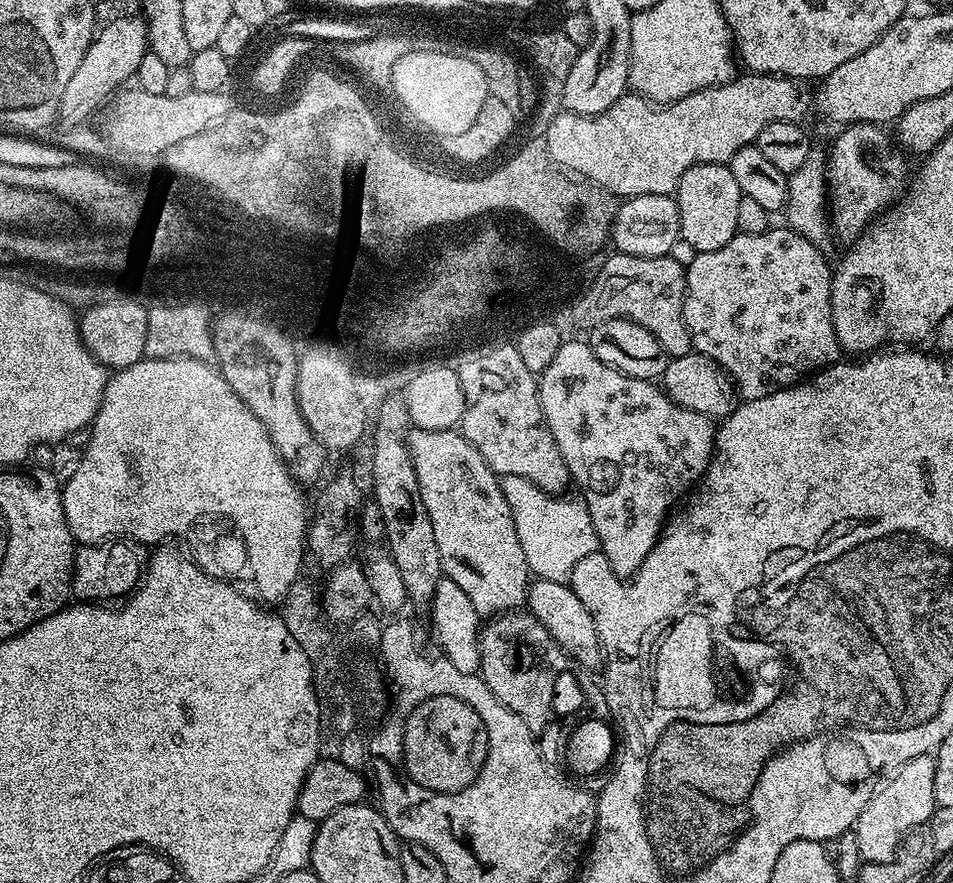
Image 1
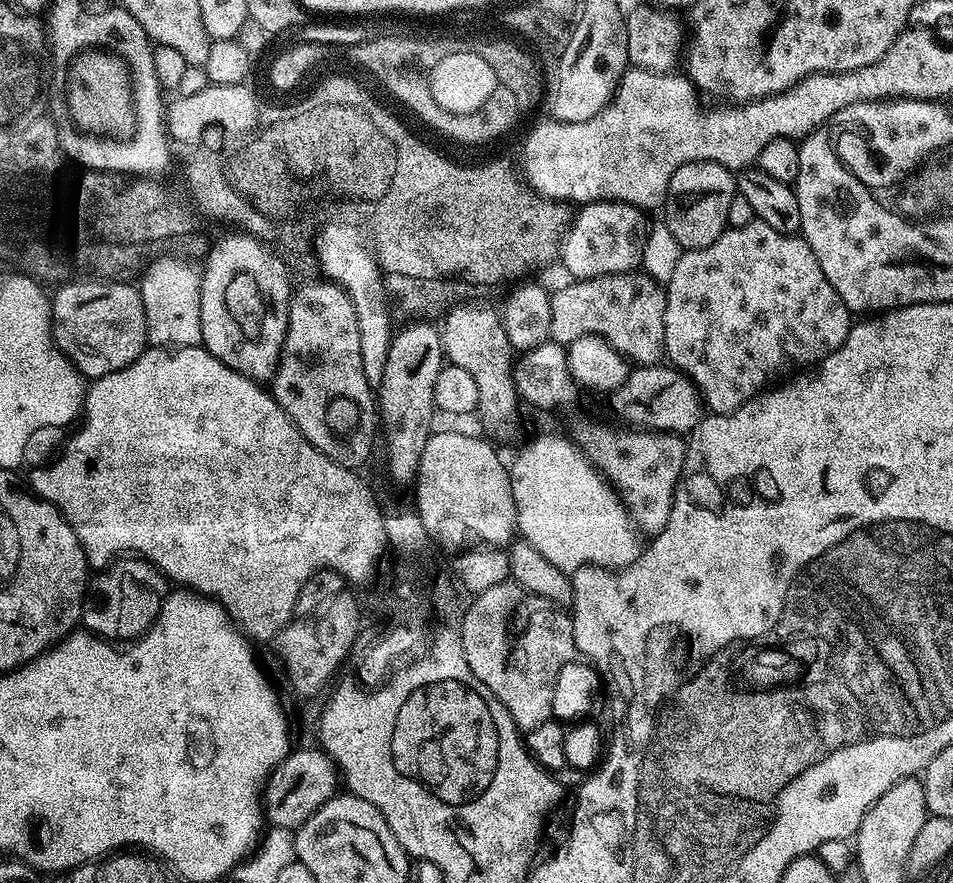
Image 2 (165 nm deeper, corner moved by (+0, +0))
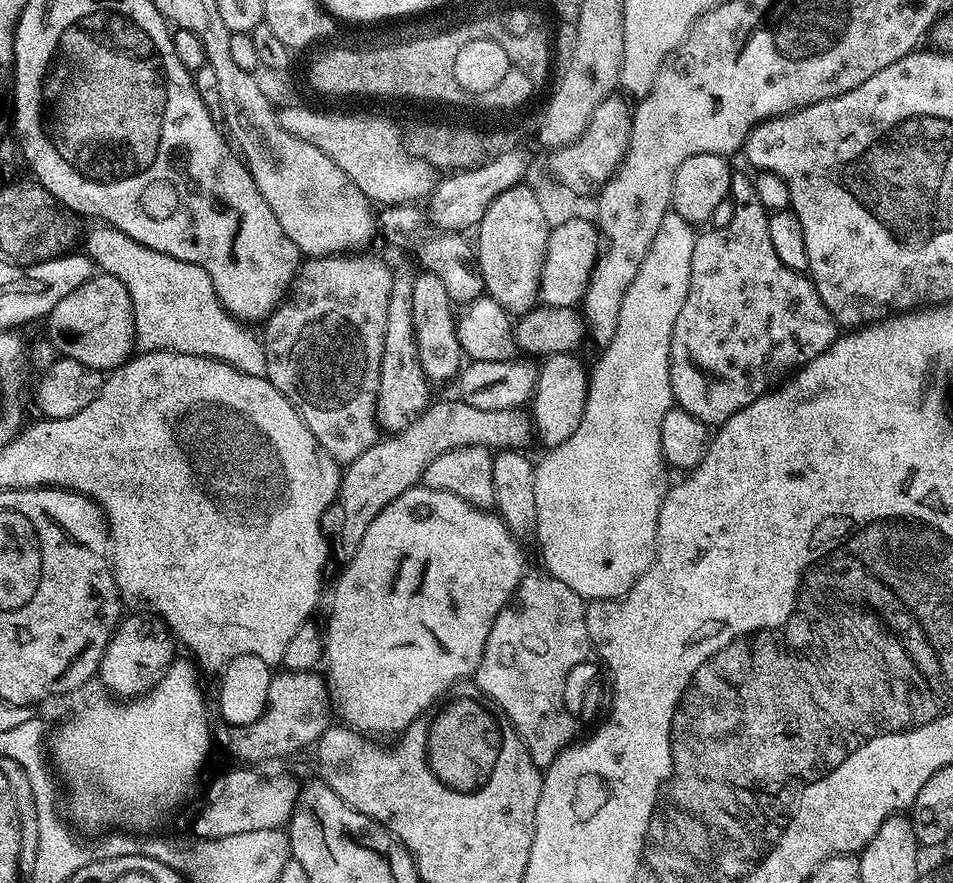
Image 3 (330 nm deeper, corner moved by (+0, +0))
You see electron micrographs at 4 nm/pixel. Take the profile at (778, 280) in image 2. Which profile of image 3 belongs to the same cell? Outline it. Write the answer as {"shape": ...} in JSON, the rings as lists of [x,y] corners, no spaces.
{"shape":[[[740,170],[733,171],[730,197],[734,206],[734,218],[722,229],[709,227],[704,230],[708,232],[701,231],[694,242],[694,254],[690,258],[690,290],[686,294],[686,302],[682,302],[682,310],[678,314],[678,319],[674,321],[670,338],[670,386],[675,407],[689,412],[694,418],[698,418],[703,424],[709,426],[722,425],[731,416],[738,414],[738,410],[750,406],[750,402],[754,402],[773,386],[779,385],[781,381],[791,377],[805,364],[818,358],[818,354],[825,352],[838,335],[837,322],[830,314],[830,310],[826,310],[822,298],[818,298],[815,284],[804,272],[795,272],[793,268],[786,266],[778,258],[778,253],[770,243],[770,230],[768,229],[770,213],[762,206],[762,202],[758,198],[758,190],[753,177],[751,175],[743,176]]]}

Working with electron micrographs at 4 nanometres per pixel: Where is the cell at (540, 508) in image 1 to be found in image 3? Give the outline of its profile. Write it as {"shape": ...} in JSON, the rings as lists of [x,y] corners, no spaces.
{"shape":[[[667,211],[662,218],[662,226],[658,226],[658,234],[654,234],[654,242],[650,242],[650,250],[646,250],[646,258],[642,258],[642,266],[638,266],[638,274],[634,274],[634,282],[626,290],[622,298],[622,310],[618,310],[618,326],[614,330],[614,338],[603,345],[600,361],[591,365],[588,377],[588,397],[586,410],[582,414],[582,422],[578,422],[578,430],[566,438],[557,448],[548,448],[545,456],[534,464],[534,506],[538,506],[538,522],[536,523],[535,543],[540,543],[540,556],[544,559],[547,575],[558,578],[565,586],[570,586],[574,594],[578,594],[586,602],[594,600],[618,600],[631,590],[638,578],[645,572],[656,556],[656,531],[658,530],[658,514],[662,510],[662,502],[670,487],[669,469],[666,467],[662,450],[662,418],[674,407],[672,387],[670,386],[670,338],[674,321],[682,310],[682,302],[686,302],[686,294],[690,290],[690,258],[694,254],[694,242],[697,233],[693,225],[686,222],[677,212]]]}

